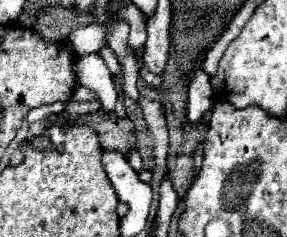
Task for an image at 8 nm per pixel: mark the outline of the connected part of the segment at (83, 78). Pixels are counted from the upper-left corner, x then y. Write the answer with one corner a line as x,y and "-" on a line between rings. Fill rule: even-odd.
97,52
87,54
77,60
75,68
77,68
77,84
91,88
97,94
101,108
105,112
111,112
117,104
117,92
105,60

